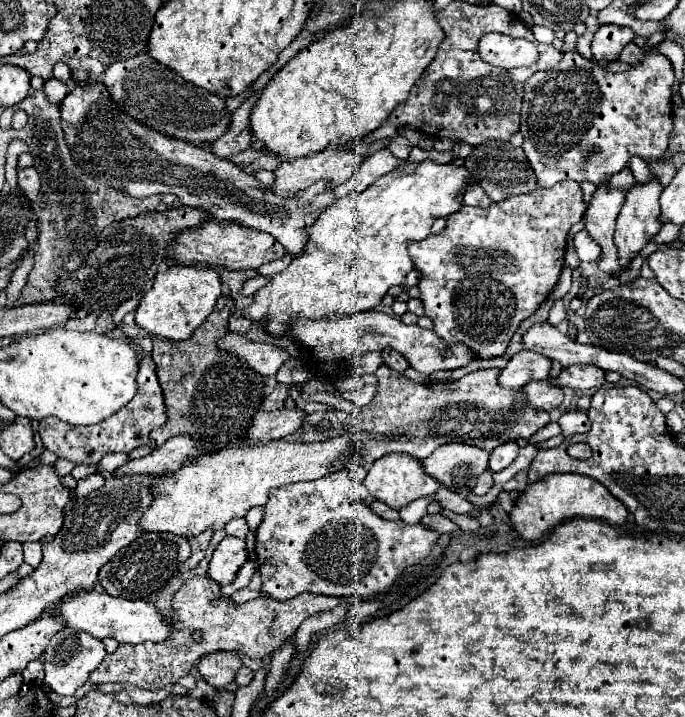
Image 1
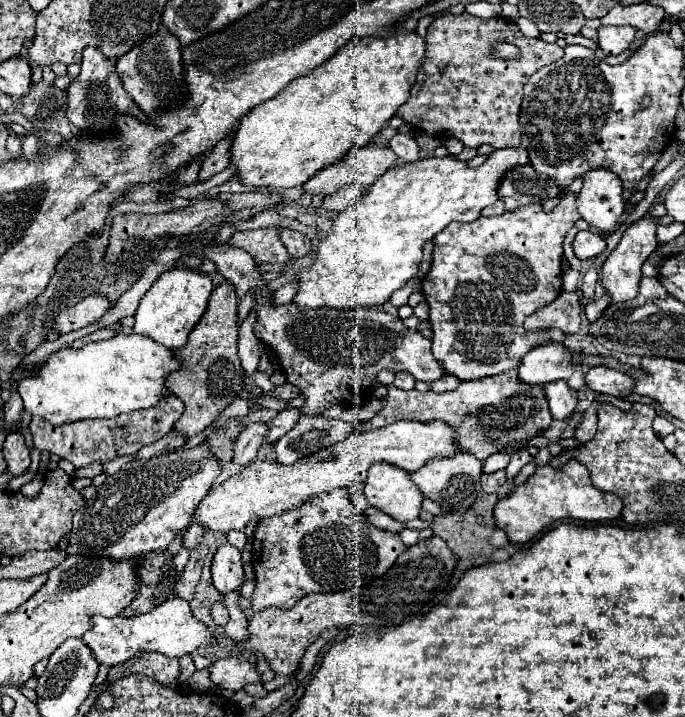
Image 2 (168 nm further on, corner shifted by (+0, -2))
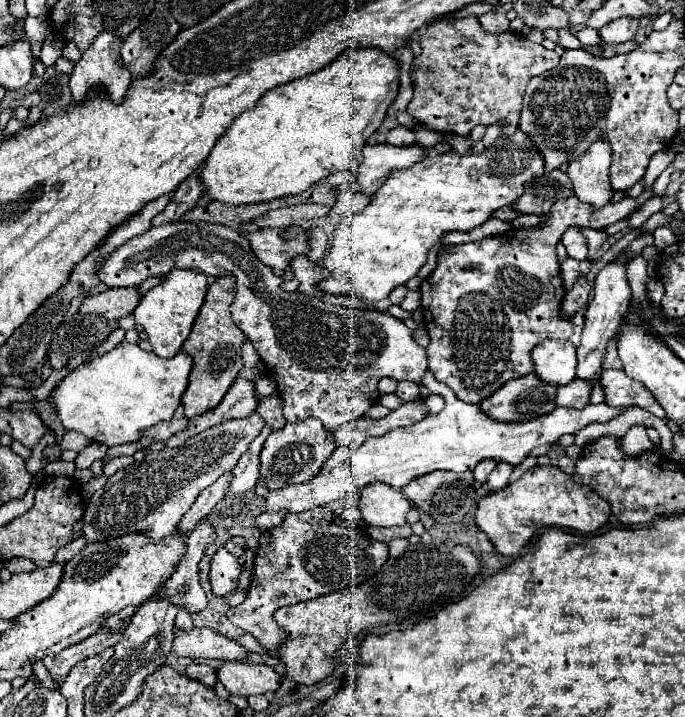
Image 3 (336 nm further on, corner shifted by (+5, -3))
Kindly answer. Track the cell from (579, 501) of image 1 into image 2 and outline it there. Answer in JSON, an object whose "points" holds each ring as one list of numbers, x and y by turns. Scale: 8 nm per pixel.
{"points":[[568,460,564,470,552,466,538,466,536,472,520,484,510,496,500,500,494,508,496,526,508,534,512,542,530,542,546,526,558,520,614,520,622,512,622,500,612,492,600,492,592,484,588,470,578,460]]}

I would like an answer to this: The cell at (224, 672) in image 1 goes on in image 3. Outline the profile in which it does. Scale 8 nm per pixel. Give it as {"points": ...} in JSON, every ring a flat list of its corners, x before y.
{"points":[[223,663,217,677,231,695,241,697,277,691,281,685,281,675,269,665]]}

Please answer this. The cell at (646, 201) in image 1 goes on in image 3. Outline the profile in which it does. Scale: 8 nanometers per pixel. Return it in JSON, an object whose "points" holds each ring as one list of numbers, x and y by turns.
{"points":[[611,261,607,263,597,279,595,279,595,289,593,289,593,299,587,305,585,311,585,325,581,333,581,345,577,347,577,379,599,379,603,373,603,359,605,359,605,349,607,343,615,337,619,325,623,323,627,309,629,309,629,299,631,299,631,289,625,277,625,267,627,261]]}

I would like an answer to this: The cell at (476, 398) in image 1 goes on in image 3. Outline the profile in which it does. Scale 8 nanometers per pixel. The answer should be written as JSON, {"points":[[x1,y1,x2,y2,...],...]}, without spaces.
{"points":[[529,373,527,377,507,381,479,407,499,421,529,421,557,407,555,389,555,385,547,385,535,373]]}

